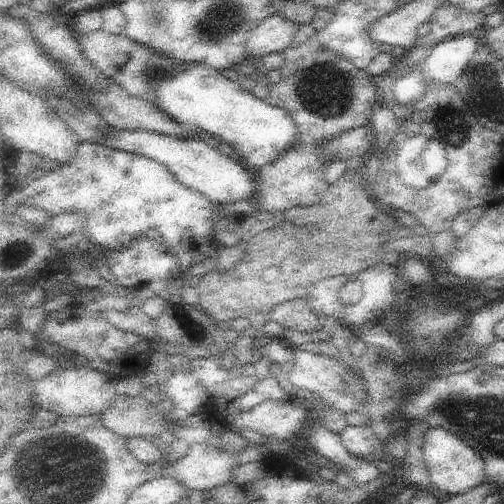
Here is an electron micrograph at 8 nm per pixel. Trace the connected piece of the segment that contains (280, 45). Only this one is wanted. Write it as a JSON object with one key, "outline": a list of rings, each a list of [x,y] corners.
{"outline":[[[278,13],[268,16],[248,32],[248,57],[257,62],[268,54],[284,52],[294,41],[298,28],[298,25]]]}

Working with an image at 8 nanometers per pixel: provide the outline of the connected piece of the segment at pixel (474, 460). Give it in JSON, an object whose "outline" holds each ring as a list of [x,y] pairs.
{"outline":[[[428,428],[424,434],[422,455],[428,470],[430,481],[435,488],[448,494],[449,497],[466,494],[486,482],[486,464],[460,436],[452,434],[446,428]]]}

